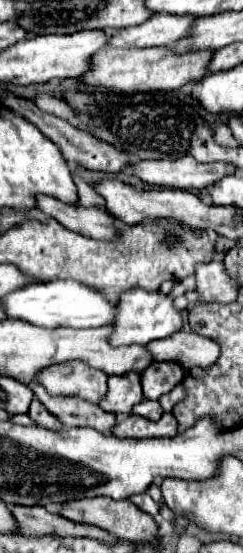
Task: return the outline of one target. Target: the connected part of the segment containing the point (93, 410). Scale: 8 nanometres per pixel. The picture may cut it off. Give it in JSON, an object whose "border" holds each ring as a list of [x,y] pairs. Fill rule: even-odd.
{"border":[[[33,381],[31,391],[35,397],[65,425],[65,427],[93,427],[101,433],[109,433],[115,425],[115,415],[103,411],[99,405],[91,401],[83,401],[81,397],[55,397],[43,389],[37,381]]]}

